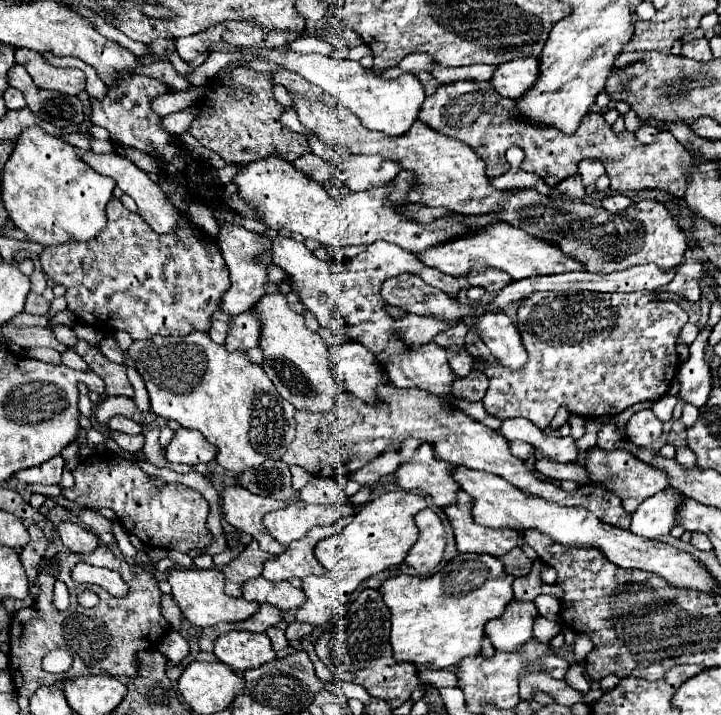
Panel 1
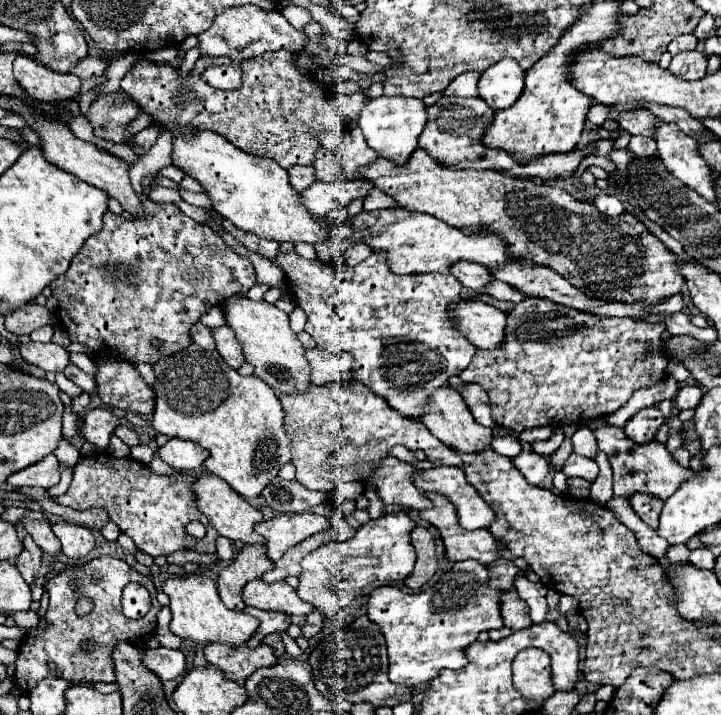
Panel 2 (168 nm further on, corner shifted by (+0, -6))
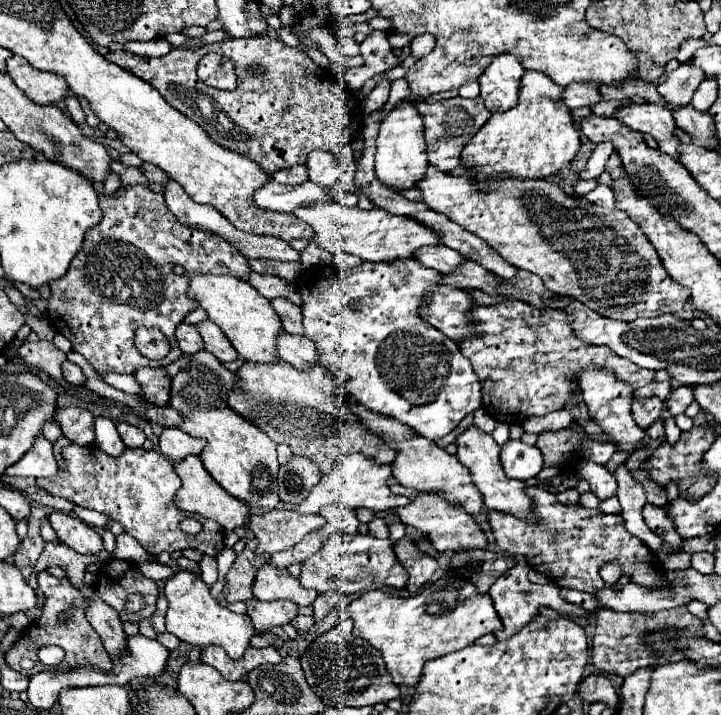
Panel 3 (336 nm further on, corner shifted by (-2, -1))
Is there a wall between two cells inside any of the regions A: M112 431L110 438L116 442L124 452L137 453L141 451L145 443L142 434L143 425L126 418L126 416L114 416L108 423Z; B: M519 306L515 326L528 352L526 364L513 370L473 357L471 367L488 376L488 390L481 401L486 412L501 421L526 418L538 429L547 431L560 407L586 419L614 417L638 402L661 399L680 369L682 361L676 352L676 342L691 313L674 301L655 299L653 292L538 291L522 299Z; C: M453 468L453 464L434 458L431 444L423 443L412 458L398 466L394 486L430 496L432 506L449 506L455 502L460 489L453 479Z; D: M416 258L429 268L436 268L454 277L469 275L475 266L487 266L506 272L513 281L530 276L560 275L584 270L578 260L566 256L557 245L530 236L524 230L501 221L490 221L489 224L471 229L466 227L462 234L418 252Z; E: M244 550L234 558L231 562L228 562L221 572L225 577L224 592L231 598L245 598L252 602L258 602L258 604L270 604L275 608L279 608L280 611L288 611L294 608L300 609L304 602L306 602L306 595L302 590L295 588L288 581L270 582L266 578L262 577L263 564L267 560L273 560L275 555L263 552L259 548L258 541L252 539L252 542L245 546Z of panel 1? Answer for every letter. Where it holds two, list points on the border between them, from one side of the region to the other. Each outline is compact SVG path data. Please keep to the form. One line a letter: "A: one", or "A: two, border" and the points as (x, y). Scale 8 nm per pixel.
A: two, border (112, 431), (117, 430), (125, 433), (141, 434)
B: one
C: one
D: one
E: two, border (260, 575), (248, 579), (242, 585), (242, 596)

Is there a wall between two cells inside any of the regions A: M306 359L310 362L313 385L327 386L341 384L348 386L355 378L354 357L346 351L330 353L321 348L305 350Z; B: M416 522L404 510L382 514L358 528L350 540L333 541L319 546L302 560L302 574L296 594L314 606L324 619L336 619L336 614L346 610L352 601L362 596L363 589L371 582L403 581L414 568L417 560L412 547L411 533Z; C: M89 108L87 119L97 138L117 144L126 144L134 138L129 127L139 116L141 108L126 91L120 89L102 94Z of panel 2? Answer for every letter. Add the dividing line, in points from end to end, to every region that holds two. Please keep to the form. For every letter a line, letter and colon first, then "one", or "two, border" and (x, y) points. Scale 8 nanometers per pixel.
A: one
B: one
C: one

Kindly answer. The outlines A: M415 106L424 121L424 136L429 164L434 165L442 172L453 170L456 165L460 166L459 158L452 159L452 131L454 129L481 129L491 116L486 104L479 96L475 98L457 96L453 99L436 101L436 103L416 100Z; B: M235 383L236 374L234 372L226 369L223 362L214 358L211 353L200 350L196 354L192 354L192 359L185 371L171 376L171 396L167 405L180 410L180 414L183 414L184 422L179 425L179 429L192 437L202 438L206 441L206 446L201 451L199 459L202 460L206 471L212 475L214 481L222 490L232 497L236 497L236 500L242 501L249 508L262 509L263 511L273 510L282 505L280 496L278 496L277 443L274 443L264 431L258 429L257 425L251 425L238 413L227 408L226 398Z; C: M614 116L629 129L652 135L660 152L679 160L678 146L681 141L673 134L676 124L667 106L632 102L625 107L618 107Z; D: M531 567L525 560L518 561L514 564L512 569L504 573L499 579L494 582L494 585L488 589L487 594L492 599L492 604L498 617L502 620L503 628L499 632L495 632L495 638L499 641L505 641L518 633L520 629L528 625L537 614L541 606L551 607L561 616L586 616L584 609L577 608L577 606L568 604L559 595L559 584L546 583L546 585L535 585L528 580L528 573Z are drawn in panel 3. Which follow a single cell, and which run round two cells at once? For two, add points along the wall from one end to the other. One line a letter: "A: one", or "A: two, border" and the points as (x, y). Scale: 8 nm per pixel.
A: one
B: one
C: one
D: one

